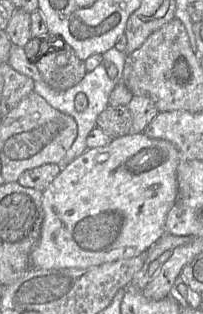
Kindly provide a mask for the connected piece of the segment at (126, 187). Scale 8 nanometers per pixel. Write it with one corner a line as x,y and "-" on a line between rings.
130,132
107,145
88,148
42,191
44,219
38,243
30,255
31,268
88,268
145,253
166,233
165,222
177,196
178,152
163,139

